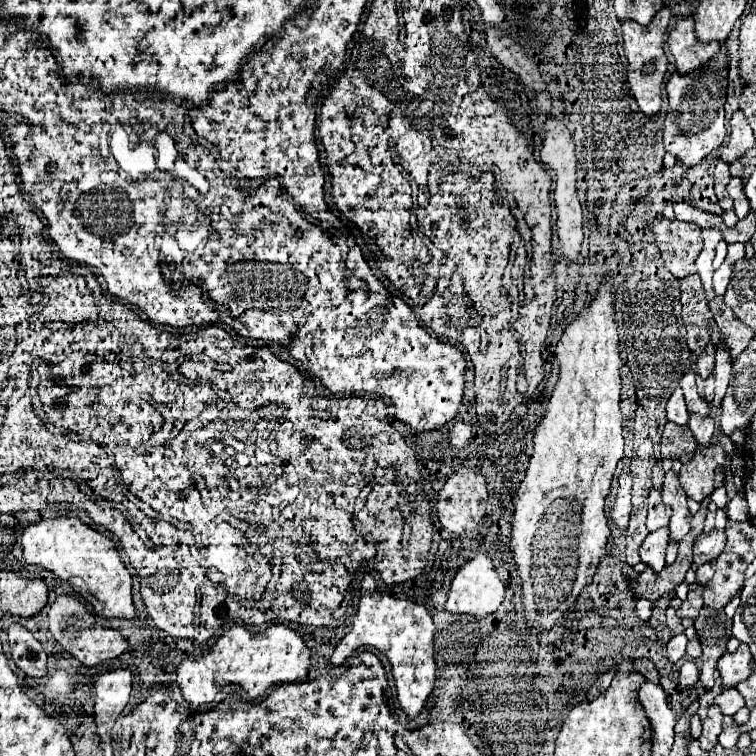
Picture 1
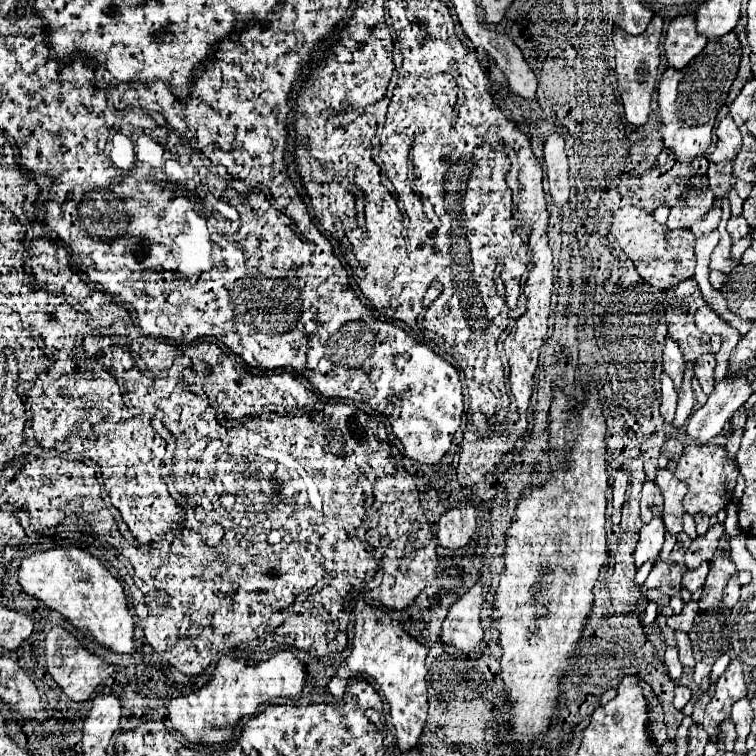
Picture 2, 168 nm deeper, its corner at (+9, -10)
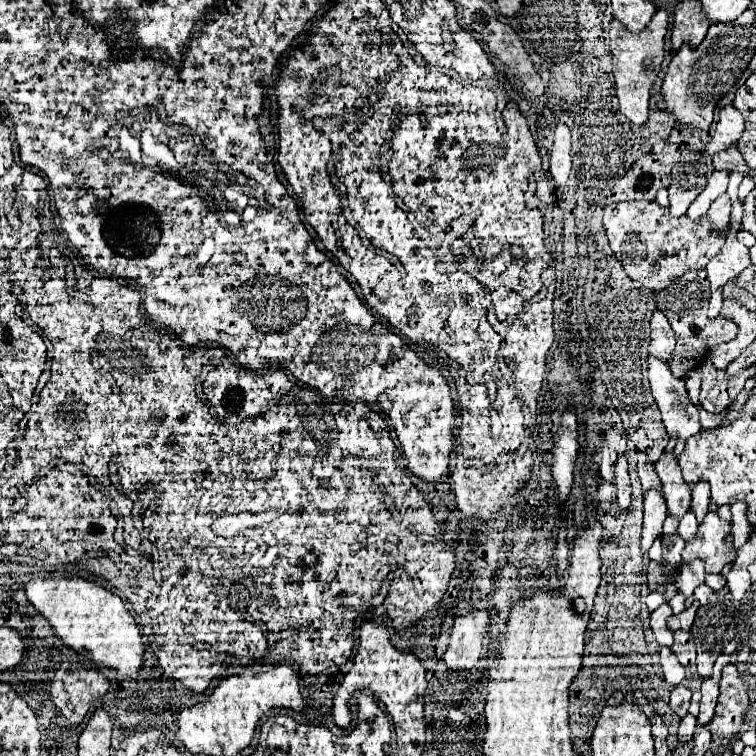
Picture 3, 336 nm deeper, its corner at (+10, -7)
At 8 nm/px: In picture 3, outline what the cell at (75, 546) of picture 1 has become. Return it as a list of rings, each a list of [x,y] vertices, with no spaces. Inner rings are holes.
[[[60,576],[58,578],[32,578],[24,586],[24,590],[26,590],[28,600],[36,606],[36,610],[44,618],[48,618],[56,636],[60,636],[66,646],[78,650],[80,654],[88,654],[88,658],[96,662],[98,666],[116,668],[128,674],[130,678],[136,678],[136,672],[142,668],[142,662],[144,662],[144,642],[140,636],[138,624],[134,622],[132,614],[126,610],[118,594],[114,594],[110,588],[104,588],[98,582],[88,580],[88,578],[60,578]]]

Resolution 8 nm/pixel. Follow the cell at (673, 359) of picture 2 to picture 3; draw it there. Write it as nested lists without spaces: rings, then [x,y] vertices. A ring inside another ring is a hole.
[[[656,310],[654,316],[650,318],[650,330],[652,330],[650,354],[668,364],[668,360],[674,352],[674,346],[676,346],[676,336],[668,324],[668,318],[660,310]]]

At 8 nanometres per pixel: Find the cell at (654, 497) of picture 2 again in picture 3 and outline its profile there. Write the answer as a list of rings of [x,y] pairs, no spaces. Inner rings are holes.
[[[638,454],[638,476],[640,476],[640,482],[642,482],[642,490],[644,490],[644,492],[660,490],[660,488],[662,488],[660,478],[656,476],[654,466],[648,464],[648,460],[646,460],[644,454]]]

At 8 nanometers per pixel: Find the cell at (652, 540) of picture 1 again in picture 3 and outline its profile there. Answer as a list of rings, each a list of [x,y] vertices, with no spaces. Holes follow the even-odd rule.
[[[650,490],[644,494],[644,526],[642,526],[642,552],[648,552],[652,542],[662,534],[662,524],[668,516],[660,492]]]

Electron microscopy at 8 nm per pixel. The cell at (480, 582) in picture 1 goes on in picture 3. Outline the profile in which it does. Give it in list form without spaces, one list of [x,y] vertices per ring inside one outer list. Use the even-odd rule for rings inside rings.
[[[472,610],[458,616],[452,626],[450,642],[444,652],[444,662],[452,670],[474,668],[482,656],[482,638],[490,624],[486,610]]]

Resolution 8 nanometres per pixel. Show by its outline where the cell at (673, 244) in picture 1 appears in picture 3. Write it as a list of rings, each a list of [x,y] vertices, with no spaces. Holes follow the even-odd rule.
[[[612,202],[604,210],[604,228],[612,252],[624,264],[626,274],[650,290],[664,290],[688,270],[702,270],[724,244],[708,218],[692,222],[688,216],[670,218],[656,202]]]

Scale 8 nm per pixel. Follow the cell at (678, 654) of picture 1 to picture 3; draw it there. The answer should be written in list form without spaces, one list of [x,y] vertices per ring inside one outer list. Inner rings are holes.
[[[662,646],[662,676],[672,686],[678,686],[684,680],[684,666],[678,662],[676,654],[666,646]]]

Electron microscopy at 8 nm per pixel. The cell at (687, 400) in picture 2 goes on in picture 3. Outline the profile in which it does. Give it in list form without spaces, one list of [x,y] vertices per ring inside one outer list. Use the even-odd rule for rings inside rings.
[[[688,270],[674,284],[670,284],[668,288],[664,288],[656,294],[656,304],[664,312],[664,316],[670,320],[670,326],[676,334],[676,350],[674,350],[672,360],[668,362],[668,366],[676,378],[684,378],[688,370],[698,366],[712,346],[716,346],[720,342],[728,342],[736,336],[734,324],[728,324],[724,318],[710,320],[706,316],[708,302],[710,302],[710,284],[708,284],[704,270],[698,270],[698,272]]]

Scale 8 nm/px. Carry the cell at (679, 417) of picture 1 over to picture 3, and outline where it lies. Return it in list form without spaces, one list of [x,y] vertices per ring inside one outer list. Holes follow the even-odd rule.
[[[648,356],[648,382],[652,396],[662,412],[670,438],[686,440],[692,436],[692,412],[698,412],[686,394],[682,378],[674,378],[668,364]]]

